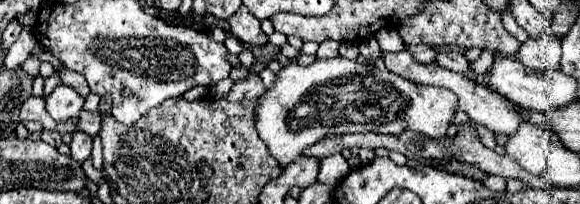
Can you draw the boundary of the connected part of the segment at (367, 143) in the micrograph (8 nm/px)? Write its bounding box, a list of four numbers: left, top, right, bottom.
[303,124,551,188]

